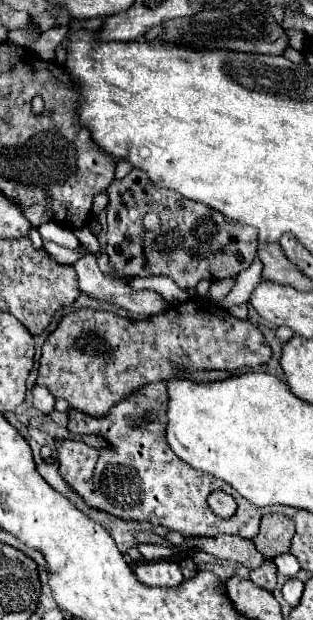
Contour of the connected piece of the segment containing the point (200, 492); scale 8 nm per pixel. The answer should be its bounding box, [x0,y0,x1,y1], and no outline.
[56,382,264,540]

